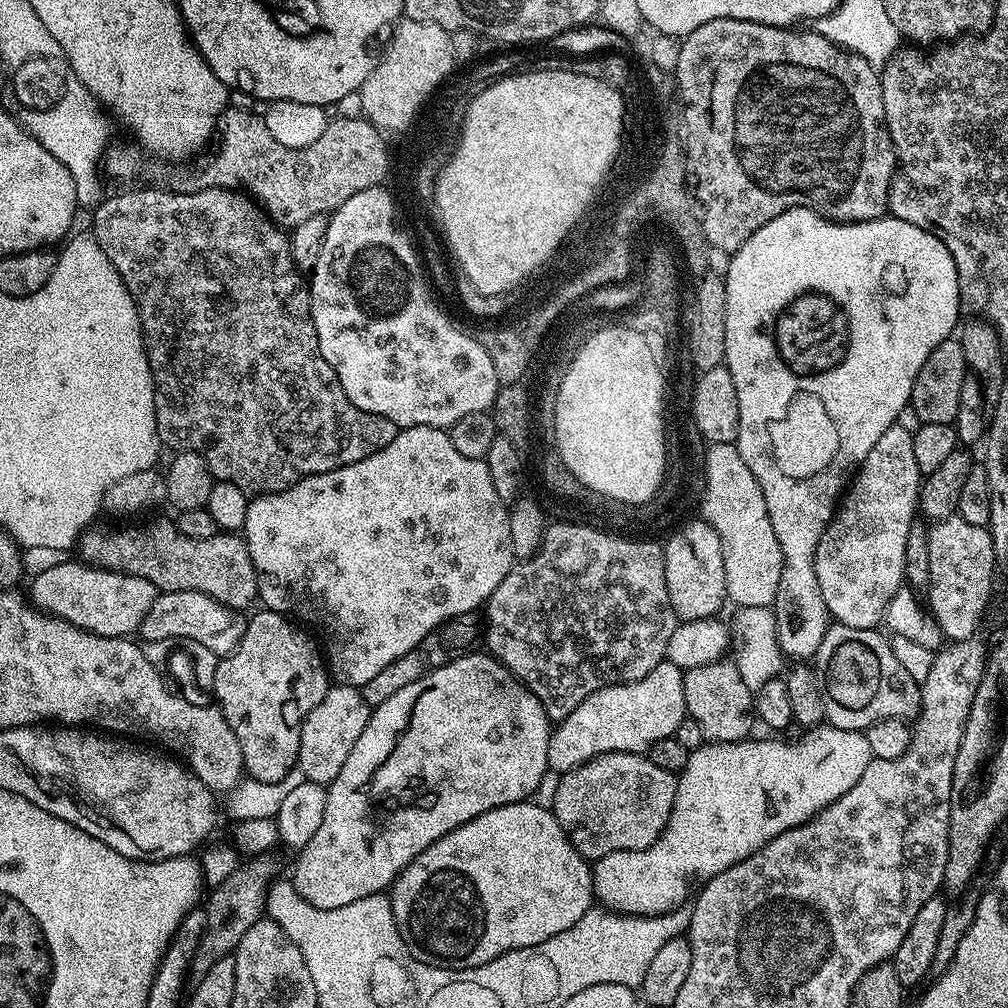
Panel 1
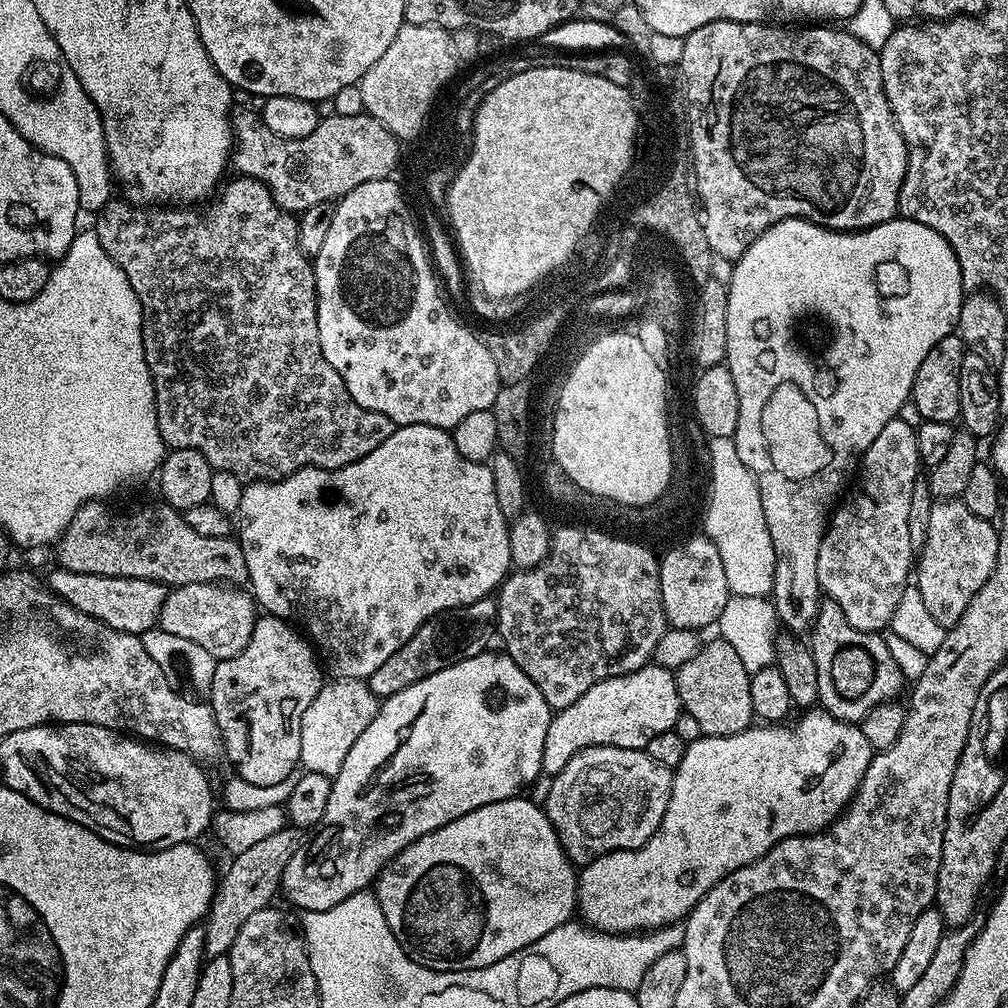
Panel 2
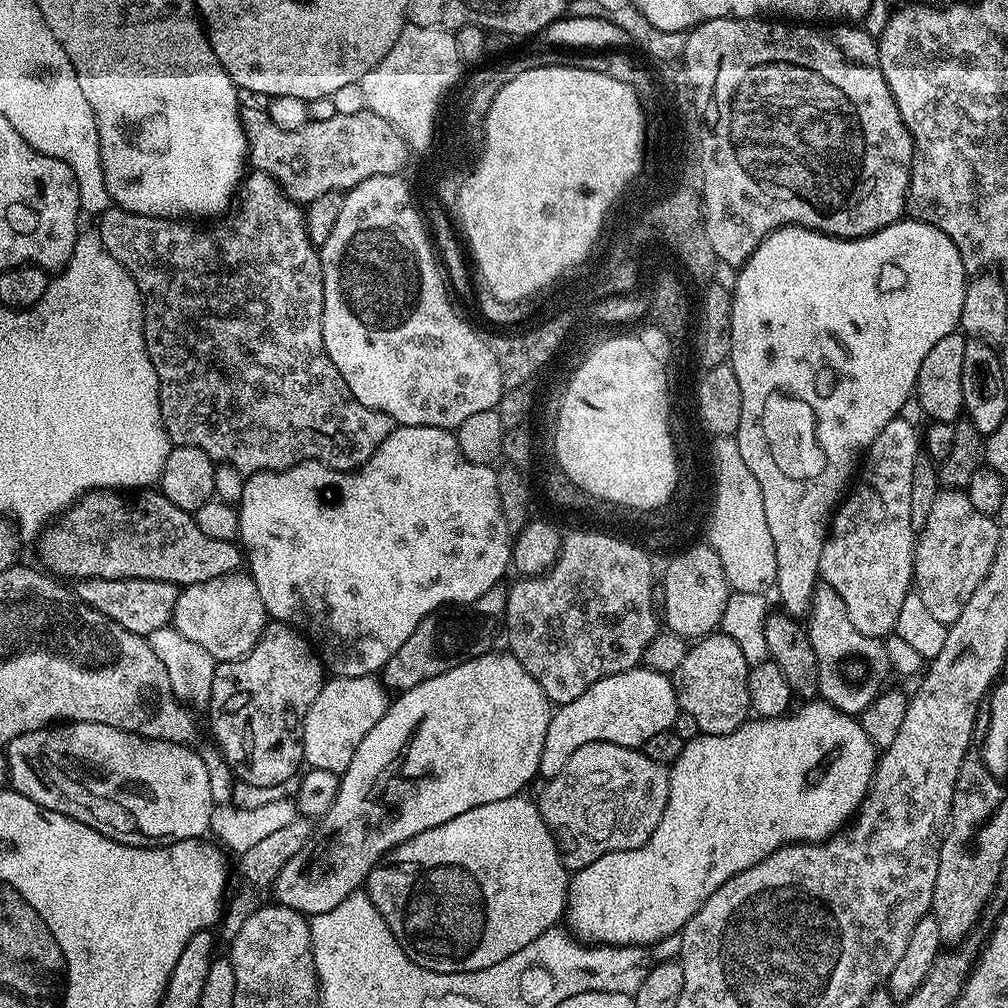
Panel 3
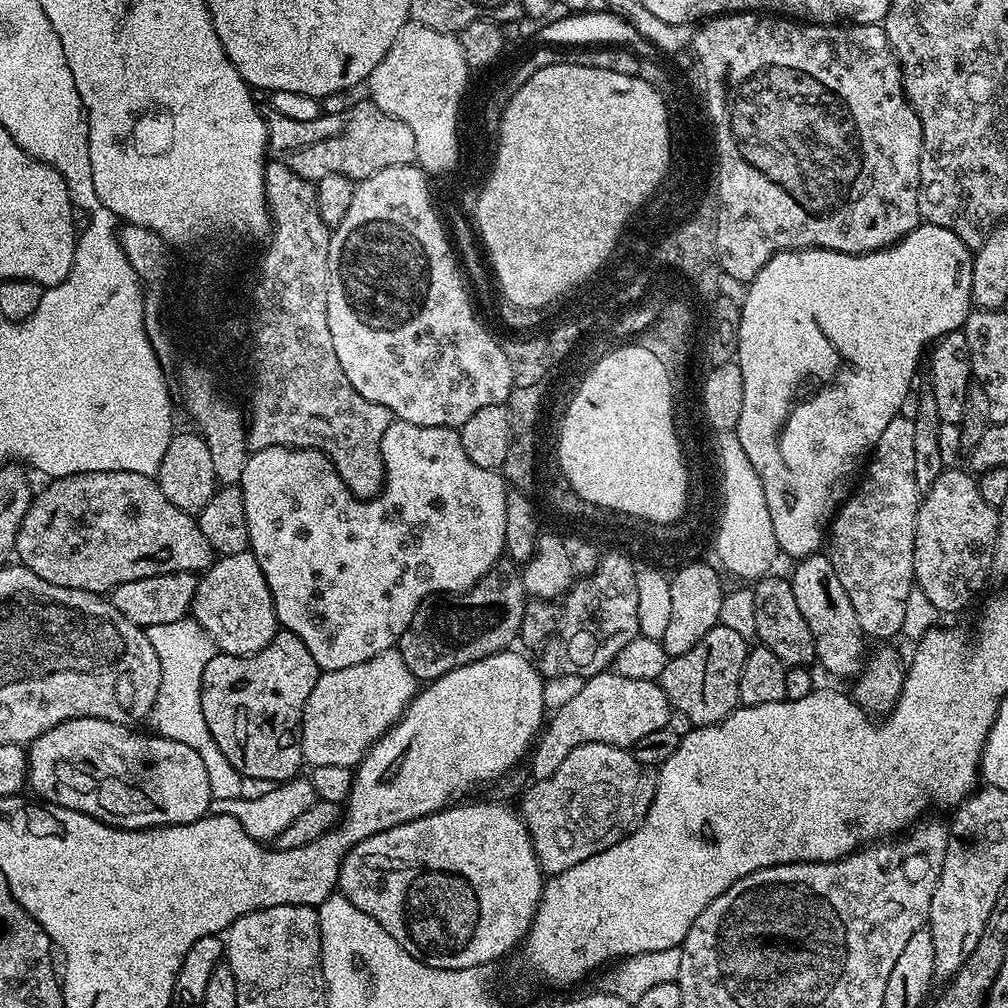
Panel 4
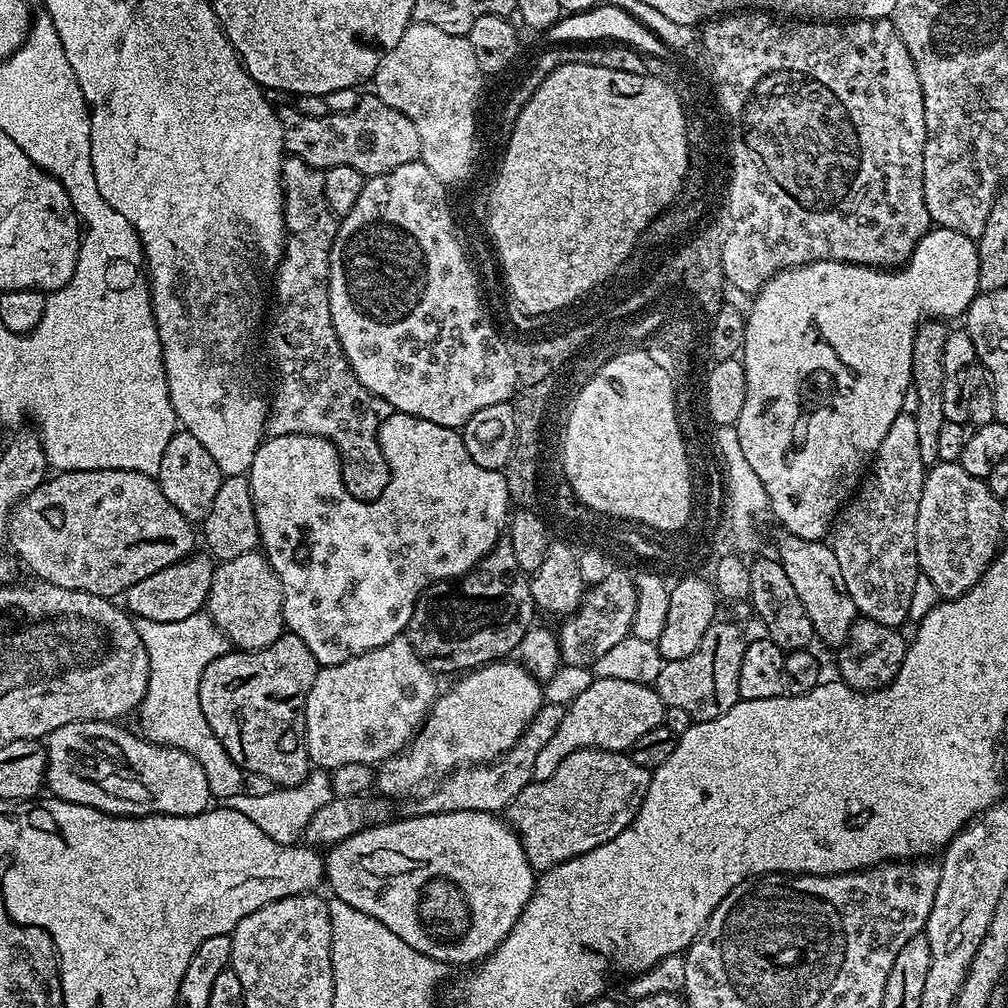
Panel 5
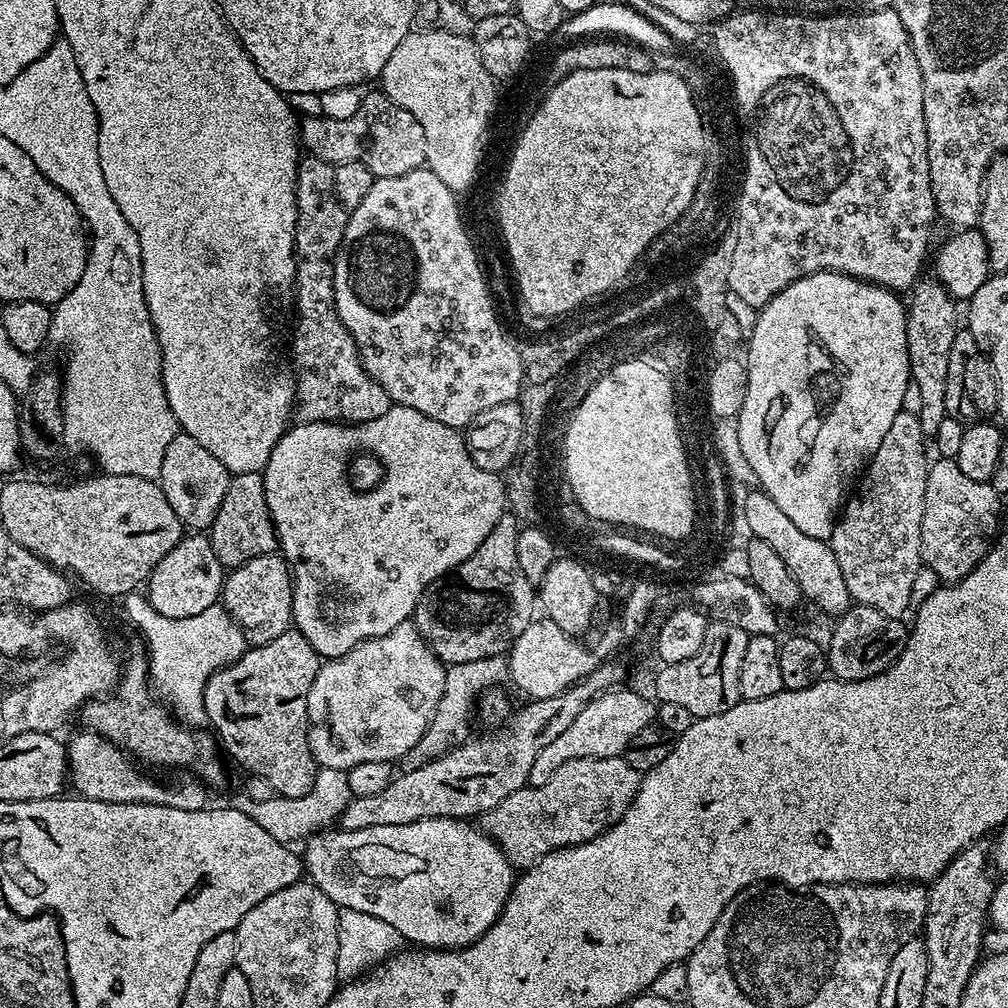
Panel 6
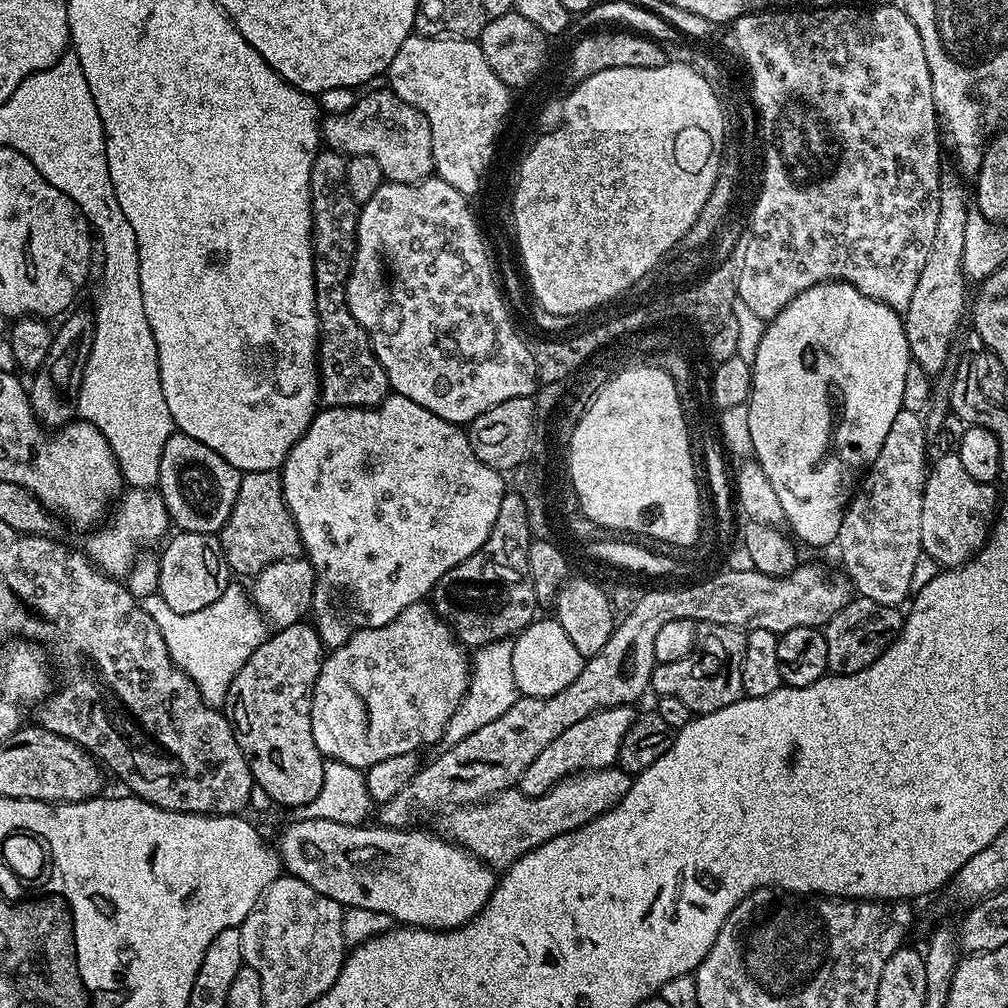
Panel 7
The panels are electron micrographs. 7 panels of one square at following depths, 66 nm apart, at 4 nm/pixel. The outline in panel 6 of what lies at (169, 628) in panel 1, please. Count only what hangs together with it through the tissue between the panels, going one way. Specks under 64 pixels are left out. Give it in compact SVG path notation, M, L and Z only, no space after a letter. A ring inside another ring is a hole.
M283 555L259 556L225 575L222 604L256 644L265 644L293 627L293 585L292 569Z

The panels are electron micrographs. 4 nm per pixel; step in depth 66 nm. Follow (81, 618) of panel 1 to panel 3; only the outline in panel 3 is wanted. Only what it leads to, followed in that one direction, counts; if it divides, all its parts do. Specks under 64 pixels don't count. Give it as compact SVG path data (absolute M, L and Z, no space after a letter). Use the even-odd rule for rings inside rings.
M81 580L74 591L92 608L114 618L118 626L126 626L126 630L145 638L154 630L169 627L176 600L180 597L177 585L161 580Z

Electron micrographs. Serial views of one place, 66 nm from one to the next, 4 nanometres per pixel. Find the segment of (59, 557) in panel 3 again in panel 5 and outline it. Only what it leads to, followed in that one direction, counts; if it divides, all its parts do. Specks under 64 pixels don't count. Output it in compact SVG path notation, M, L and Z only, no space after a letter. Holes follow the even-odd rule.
M78 470L77 472L56 472L51 478L45 479L44 483L39 484L30 494L26 494L26 498L19 500L11 514L8 515L6 539L12 543L12 548L16 551L15 559L17 561L20 559L36 575L33 577L37 581L95 596L120 598L127 593L130 586L134 586L134 582L142 582L142 578L150 578L150 574L158 574L158 570L166 570L166 566L174 566L174 562L185 560L186 557L193 555L195 548L192 547L195 546L196 540L198 544L198 536L197 533L196 536L192 533L192 528L194 528L193 521L186 519L178 510L178 506L173 506L170 498L162 494L157 477L147 476L134 470Z

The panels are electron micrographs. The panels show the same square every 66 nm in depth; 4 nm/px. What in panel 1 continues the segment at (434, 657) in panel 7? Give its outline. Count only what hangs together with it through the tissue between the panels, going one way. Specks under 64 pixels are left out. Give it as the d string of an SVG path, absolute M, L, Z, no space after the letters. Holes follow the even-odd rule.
M336 684L329 687L322 700L312 707L300 728L300 759L298 767L305 780L325 786L338 778L338 770L346 762L354 742L366 730L370 705L365 702L361 689L350 684Z

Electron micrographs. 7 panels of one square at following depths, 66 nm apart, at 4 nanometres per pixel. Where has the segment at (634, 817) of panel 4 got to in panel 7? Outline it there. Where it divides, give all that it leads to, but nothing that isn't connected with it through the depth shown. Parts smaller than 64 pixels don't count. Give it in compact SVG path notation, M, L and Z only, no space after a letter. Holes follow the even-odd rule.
M619 766L578 772L560 780L541 796L527 796L519 790L509 790L479 804L449 807L440 820L439 831L489 868L507 870L515 860L550 842L550 838L573 832L611 810L626 798L626 790L630 790L632 782L633 777Z

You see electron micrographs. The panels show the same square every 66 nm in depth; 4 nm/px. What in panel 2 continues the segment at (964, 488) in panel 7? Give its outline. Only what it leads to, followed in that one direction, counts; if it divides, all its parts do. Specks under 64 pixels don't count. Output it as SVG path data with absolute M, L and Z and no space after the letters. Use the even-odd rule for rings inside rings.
M937 499L933 503L926 542L914 564L914 587L922 594L930 614L946 630L960 621L974 596L986 586L998 558L999 541L997 525L971 513L963 499Z

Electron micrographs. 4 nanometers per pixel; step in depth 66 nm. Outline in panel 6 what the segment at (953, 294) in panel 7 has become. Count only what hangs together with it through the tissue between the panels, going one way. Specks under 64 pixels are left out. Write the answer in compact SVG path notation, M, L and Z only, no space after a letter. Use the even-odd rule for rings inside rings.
M921 279L911 289L912 304L910 300L906 308L908 314L908 321L906 322L906 350L908 351L908 375L910 381L919 387L922 397L922 410L919 414L920 425L925 437L935 438L938 434L938 425L948 415L948 411L946 410L946 378L948 377L950 366L954 362L952 347L956 344L956 335L962 332L962 312L961 309L960 312L956 309L958 307L957 301L944 284L939 279L931 279Z

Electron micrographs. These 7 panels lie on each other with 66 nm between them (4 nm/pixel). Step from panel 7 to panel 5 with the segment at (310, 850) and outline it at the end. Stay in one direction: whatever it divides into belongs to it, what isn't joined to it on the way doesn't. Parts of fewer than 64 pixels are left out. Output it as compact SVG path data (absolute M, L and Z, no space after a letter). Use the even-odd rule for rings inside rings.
M474 810L435 812L429 816L396 818L389 823L378 824L375 828L364 828L358 834L333 844L327 849L324 875L327 887L332 887L333 897L336 900L346 902L354 910L362 910L362 914L370 914L370 918L378 921L381 928L394 930L394 934L398 934L398 938L402 938L402 942L406 942L406 946L414 946L414 950L418 950L418 954L426 954L431 960L438 960L445 966L451 966L451 964L472 966L485 960L507 938L514 922L518 922L526 902L532 897L532 890L536 887L538 879L537 873L526 858L519 836L512 831L511 827L499 815Z

